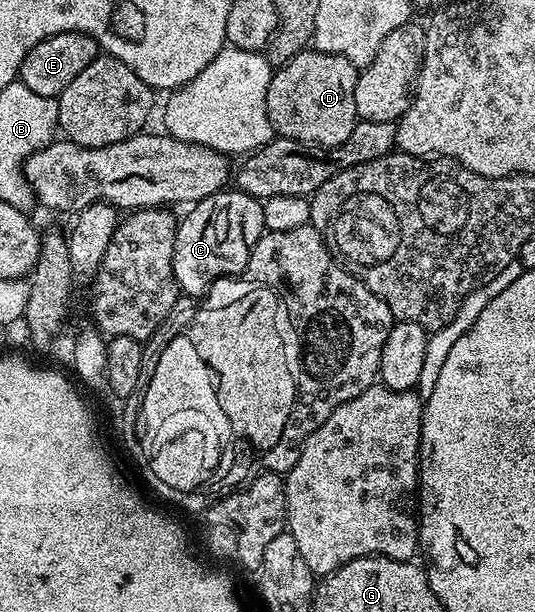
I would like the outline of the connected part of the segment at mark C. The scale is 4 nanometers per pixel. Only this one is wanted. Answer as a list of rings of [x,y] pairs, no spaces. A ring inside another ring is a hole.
[[[237,189],[217,191],[187,211],[190,212],[181,216],[176,233],[174,279],[183,296],[202,297],[217,279],[241,276],[249,268],[250,250],[266,231],[264,213],[259,200]]]

